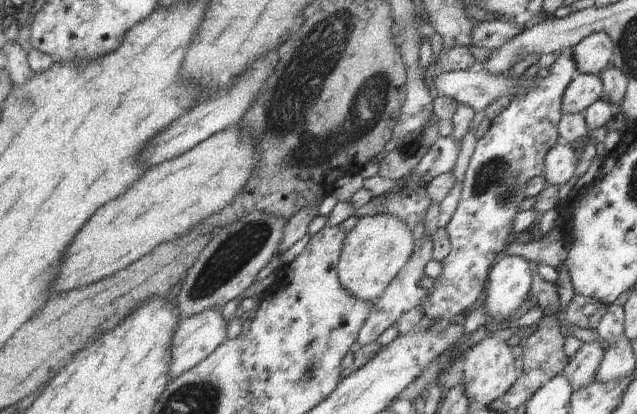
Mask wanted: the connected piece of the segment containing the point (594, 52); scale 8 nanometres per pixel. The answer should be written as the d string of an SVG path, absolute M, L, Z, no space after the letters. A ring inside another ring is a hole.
M606 33L588 34L572 47L572 57L580 74L598 75L612 57L612 42Z

